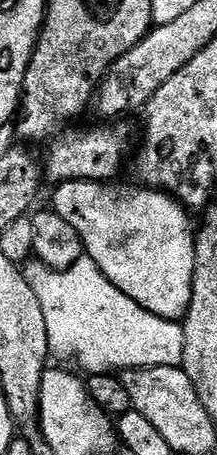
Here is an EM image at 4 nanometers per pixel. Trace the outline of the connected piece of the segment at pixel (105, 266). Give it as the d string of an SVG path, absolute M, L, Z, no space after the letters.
M67 181L61 185L55 186L51 191L52 202L51 208L58 215L62 215L62 219L66 219L66 223L70 223L70 227L74 227L74 231L78 231L80 241L84 245L84 252L90 258L94 259L94 263L102 271L102 275L106 275L106 279L110 279L110 283L114 283L114 287L118 287L118 291L122 291L126 295L130 295L130 299L134 299L134 303L138 303L142 307L146 307L146 311L150 311L154 315L158 315L167 321L180 321L185 311L190 307L190 295L192 294L192 279L194 273L194 251L196 250L196 234L194 232L194 221L190 216L189 210L181 205L174 197L168 196L167 193L160 192L159 189L149 189L136 185L116 185L120 183L105 183L103 181Z

